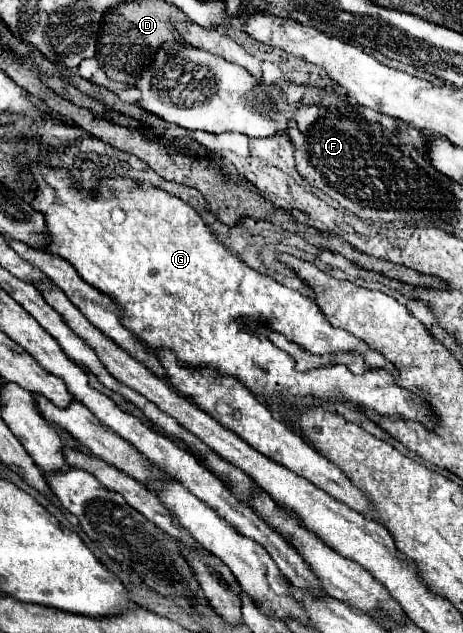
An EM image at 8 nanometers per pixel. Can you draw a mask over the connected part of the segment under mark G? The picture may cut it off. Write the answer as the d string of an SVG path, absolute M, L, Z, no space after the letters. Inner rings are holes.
M19 155L17 163L33 175L33 185L37 189L33 207L35 211L43 213L47 221L47 251L69 261L83 281L121 305L123 327L129 329L135 337L141 337L149 347L171 349L181 363L193 367L209 365L219 373L243 381L253 395L263 399L277 399L285 393L299 397L313 395L317 399L341 399L349 407L367 407L381 415L399 413L405 419L419 421L429 429L433 427L431 411L423 403L415 403L409 393L397 385L397 371L393 371L393 367L389 367L389 363L385 363L377 351L365 347L365 343L353 337L349 331L331 327L309 297L303 297L299 291L293 291L269 275L263 275L239 261L215 235L211 235L199 213L179 197L173 197L149 183L137 183L119 175L99 179L97 191L91 195L75 187L65 169L31 163L25 155ZM241 319L255 319L259 323L263 321L265 327L283 333L287 339L299 343L311 353L363 353L367 365L371 365L373 371L365 375L353 375L345 365L333 365L299 373L295 371L295 361L285 351L277 349L267 337L261 339L261 333L251 331Z

